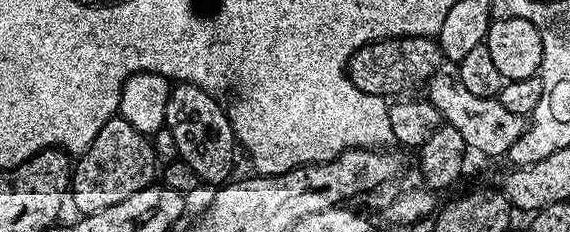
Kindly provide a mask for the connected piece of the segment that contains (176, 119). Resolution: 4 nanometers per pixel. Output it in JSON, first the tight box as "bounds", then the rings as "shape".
{"bounds":[165,83,236,187],"shape":[[[189,83],[175,84],[171,88],[167,103],[165,128],[170,129],[173,138],[176,139],[180,160],[188,163],[188,167],[192,167],[192,171],[196,171],[199,182],[206,184],[207,181],[210,187],[218,187],[231,180],[230,172],[234,169],[234,149],[236,153],[234,128],[224,106],[215,97],[208,95],[208,91]]]}

